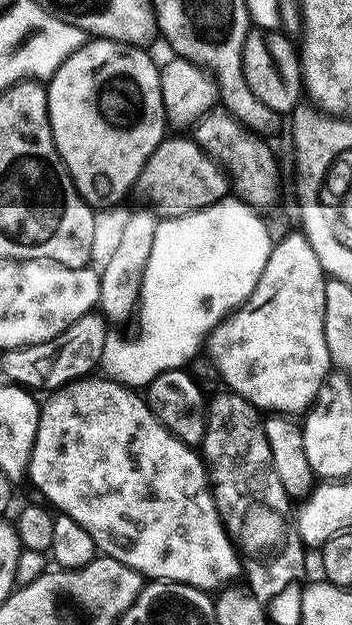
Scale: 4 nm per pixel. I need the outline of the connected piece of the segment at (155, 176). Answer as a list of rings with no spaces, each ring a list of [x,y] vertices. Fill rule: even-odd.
[[[187,136],[187,138],[164,137],[159,147],[152,152],[149,160],[143,166],[141,186],[151,193],[152,200],[156,202],[154,205],[157,207],[158,213],[163,216],[192,214],[195,210],[204,210],[205,207],[226,199],[229,194],[229,178],[223,167],[210,154],[202,150],[195,143],[194,137],[191,136]]]

